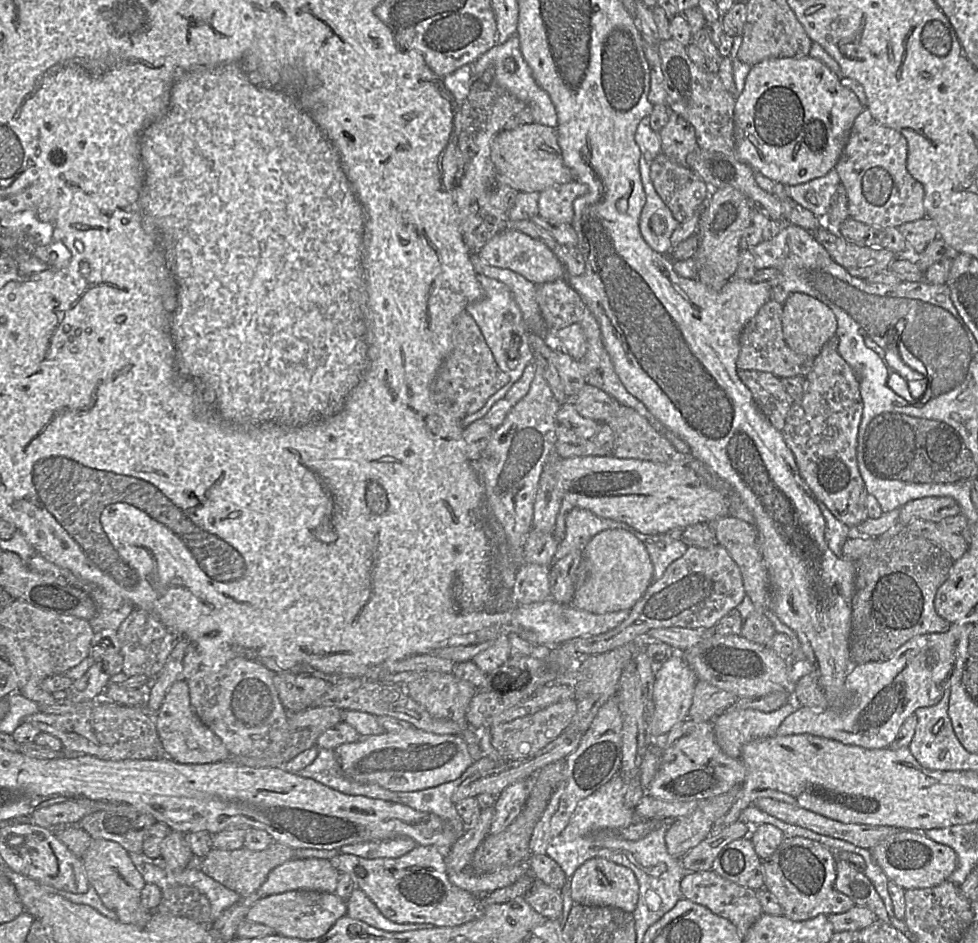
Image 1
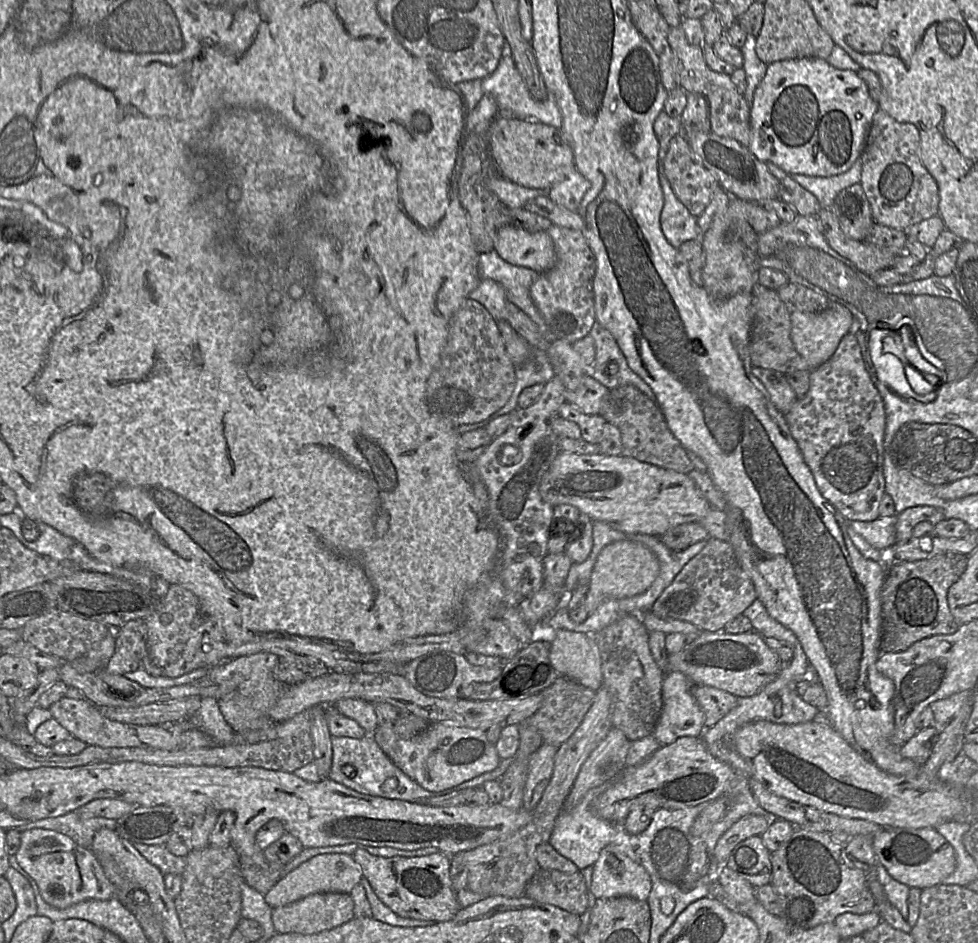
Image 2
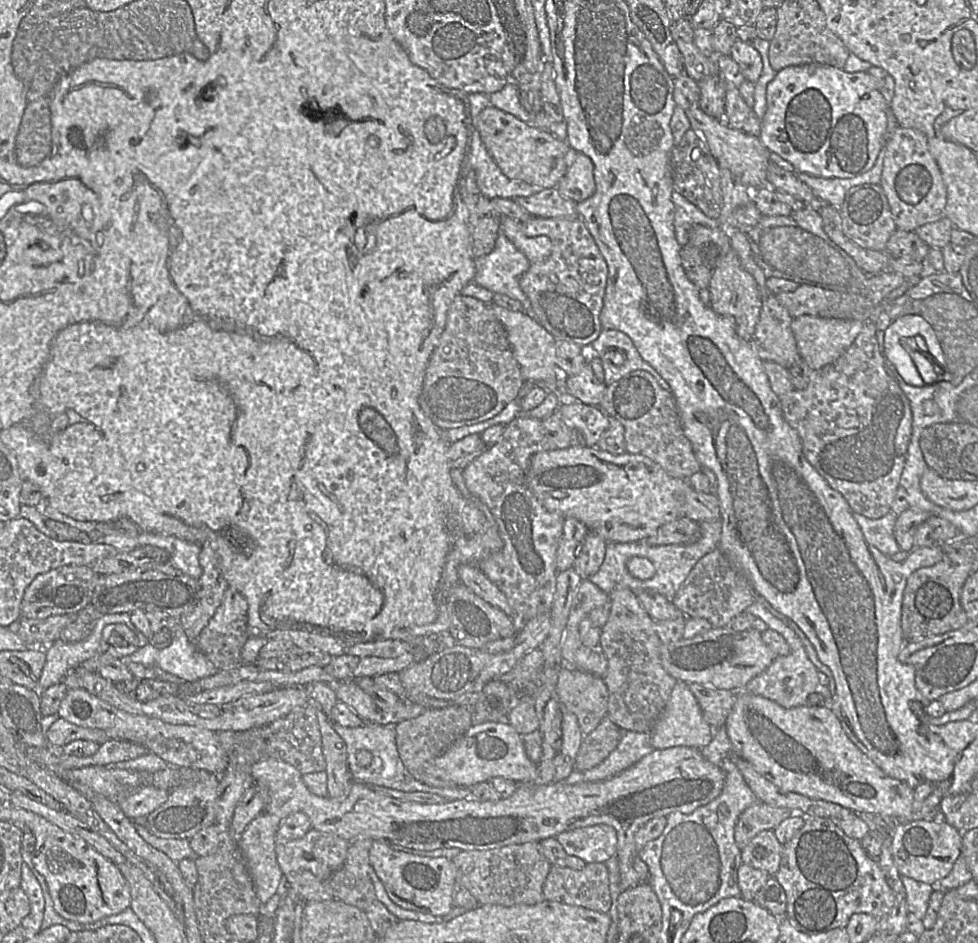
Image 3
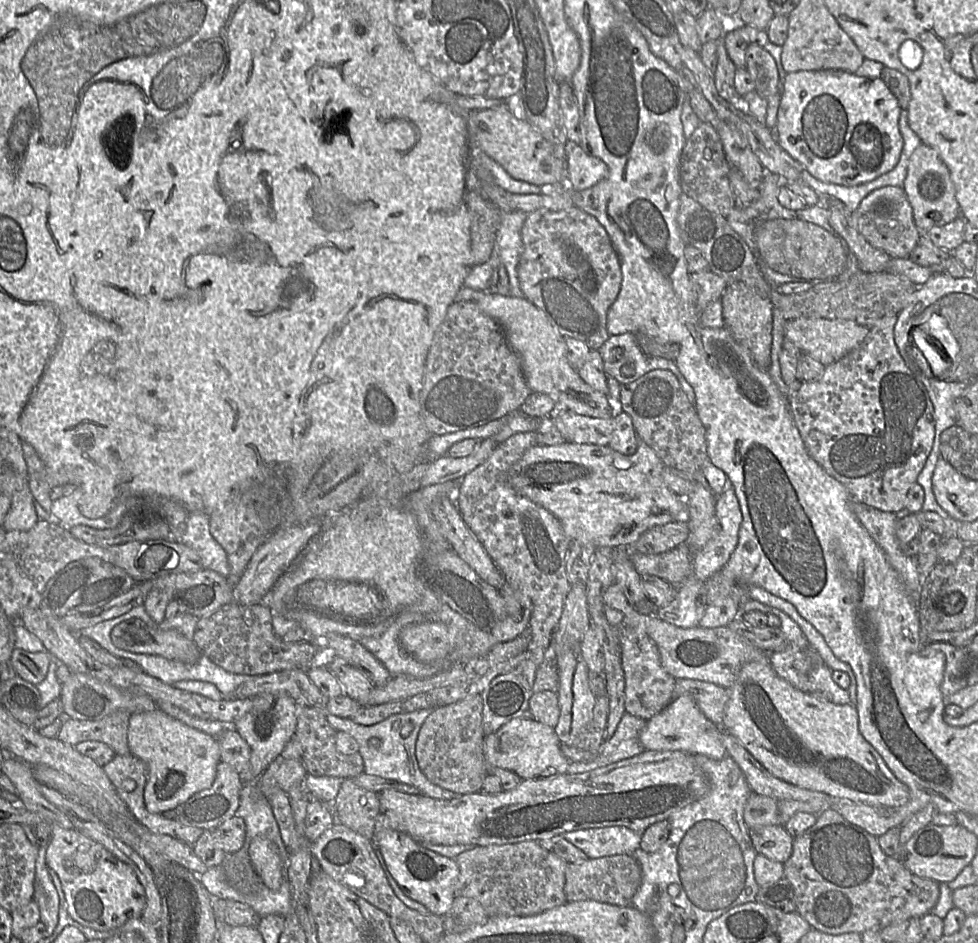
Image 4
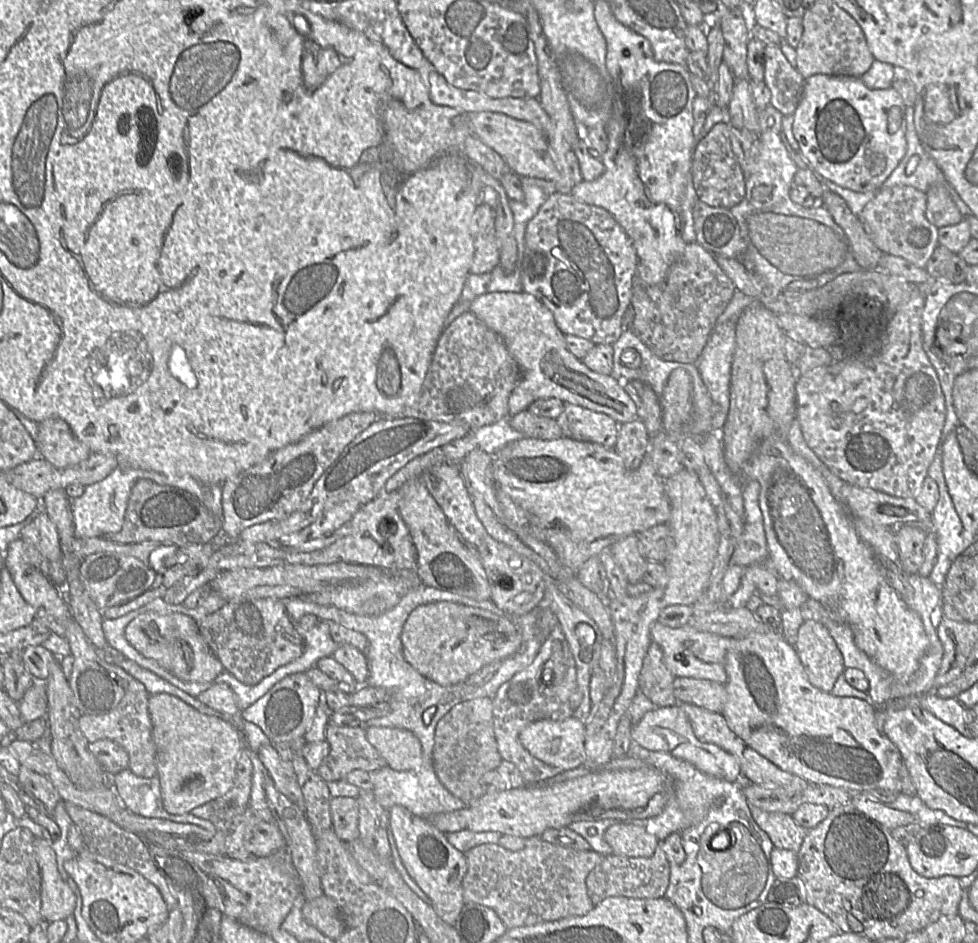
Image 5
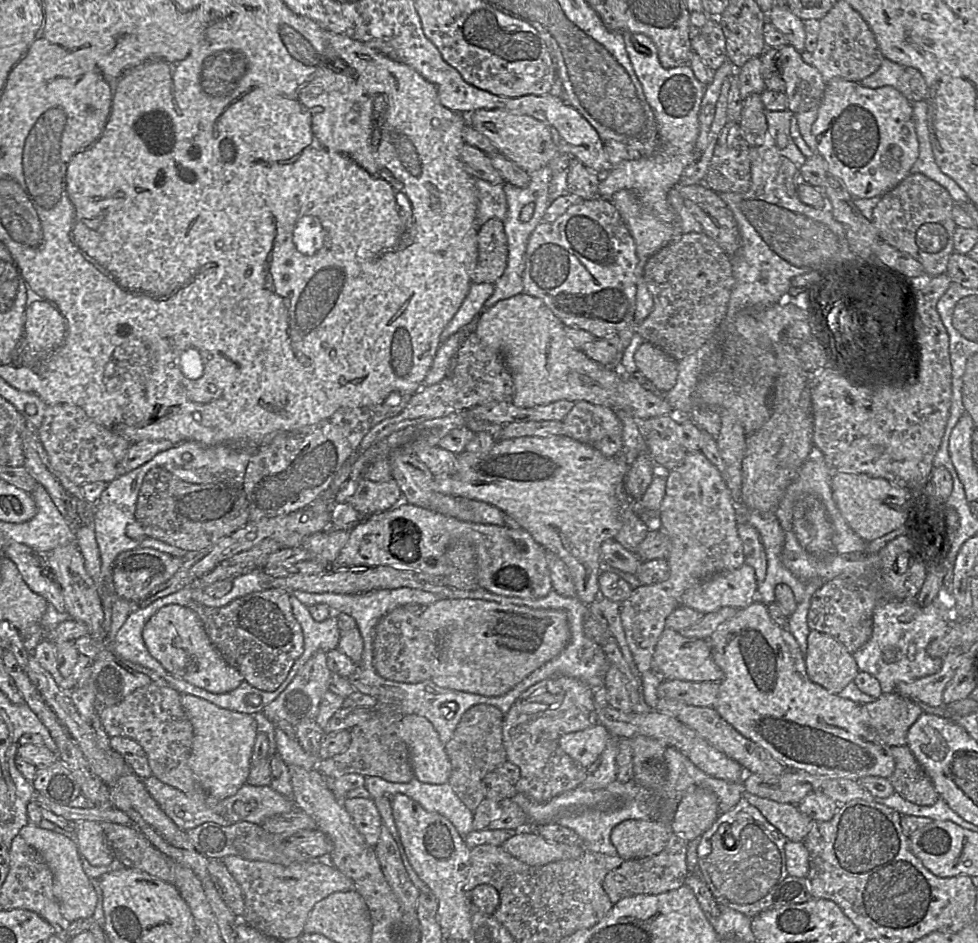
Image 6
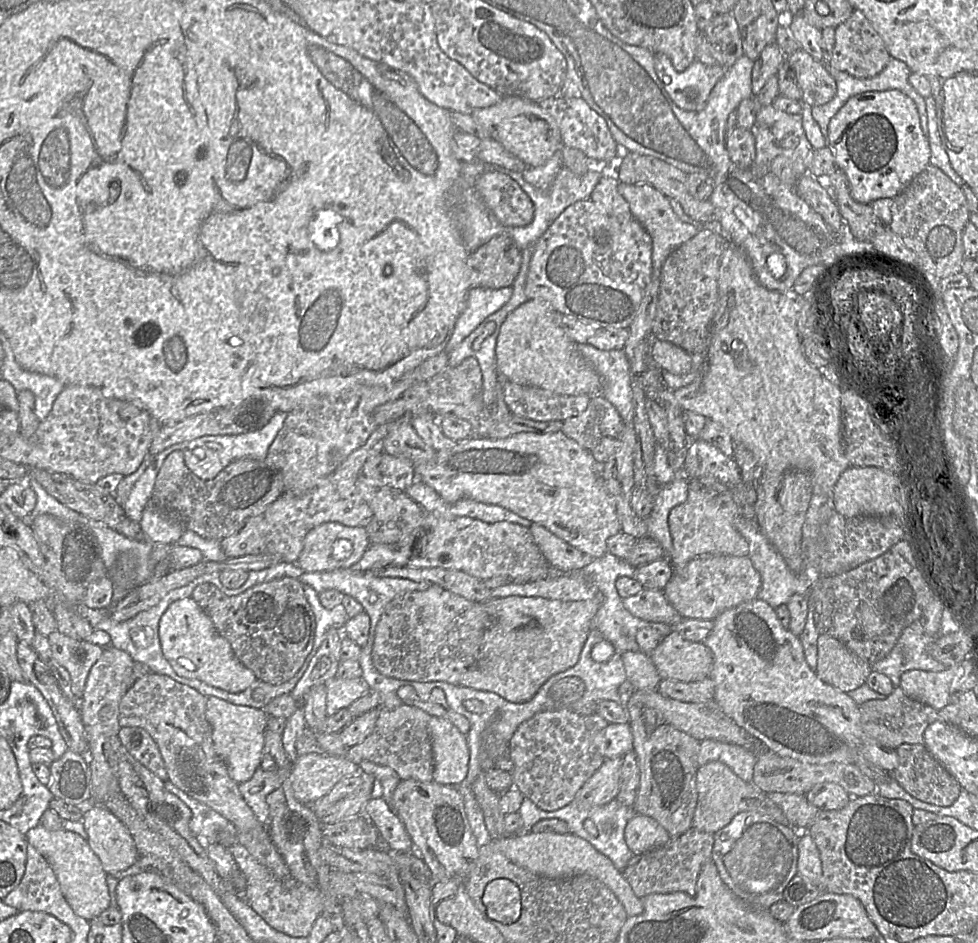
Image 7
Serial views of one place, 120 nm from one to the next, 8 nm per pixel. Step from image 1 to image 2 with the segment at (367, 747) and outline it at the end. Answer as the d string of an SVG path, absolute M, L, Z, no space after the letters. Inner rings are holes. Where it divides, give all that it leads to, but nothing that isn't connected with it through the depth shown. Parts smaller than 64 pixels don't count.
M431 723L425 731L417 736L399 741L396 749L388 756L412 780L432 792L454 788L481 774L491 772L501 761L495 744L487 739L485 731L441 723Z

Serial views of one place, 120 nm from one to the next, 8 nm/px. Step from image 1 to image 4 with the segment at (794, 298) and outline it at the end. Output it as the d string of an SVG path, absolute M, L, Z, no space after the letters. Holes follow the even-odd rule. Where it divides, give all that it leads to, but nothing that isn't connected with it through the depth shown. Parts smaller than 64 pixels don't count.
M795 318L786 321L785 337L802 353L828 366L855 349L867 336L869 328L854 321L825 318Z

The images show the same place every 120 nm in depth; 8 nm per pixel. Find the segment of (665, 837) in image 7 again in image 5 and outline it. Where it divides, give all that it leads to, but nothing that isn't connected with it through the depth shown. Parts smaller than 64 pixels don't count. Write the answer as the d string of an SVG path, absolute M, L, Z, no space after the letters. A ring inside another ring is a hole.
M616 824L610 827L605 832L605 840L614 854L634 858L652 856L661 842L644 827L633 824Z

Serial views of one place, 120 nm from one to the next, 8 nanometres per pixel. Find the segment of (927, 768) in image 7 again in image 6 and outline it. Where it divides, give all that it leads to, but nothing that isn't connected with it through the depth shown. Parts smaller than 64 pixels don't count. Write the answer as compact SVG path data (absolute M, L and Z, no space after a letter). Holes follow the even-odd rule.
M907 745L892 746L891 754L895 760L895 769L888 779L895 792L920 806L934 804L939 795L910 748Z

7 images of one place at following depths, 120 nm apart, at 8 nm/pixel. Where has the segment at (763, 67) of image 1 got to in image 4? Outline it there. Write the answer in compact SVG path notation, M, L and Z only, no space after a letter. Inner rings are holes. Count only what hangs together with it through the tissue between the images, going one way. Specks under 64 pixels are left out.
M843 70L797 71L784 76L775 128L770 129L778 144L815 178L843 186L870 182L898 163L903 138L899 130L902 108L880 78L856 76Z

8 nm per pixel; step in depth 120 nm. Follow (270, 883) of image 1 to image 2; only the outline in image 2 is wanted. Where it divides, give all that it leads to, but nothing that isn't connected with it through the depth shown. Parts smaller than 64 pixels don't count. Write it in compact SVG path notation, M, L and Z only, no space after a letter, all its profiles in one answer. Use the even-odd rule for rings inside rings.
M319 854L301 863L297 868L280 878L265 894L265 902L271 908L287 906L309 895L318 893L347 893L363 878L361 866L350 854Z

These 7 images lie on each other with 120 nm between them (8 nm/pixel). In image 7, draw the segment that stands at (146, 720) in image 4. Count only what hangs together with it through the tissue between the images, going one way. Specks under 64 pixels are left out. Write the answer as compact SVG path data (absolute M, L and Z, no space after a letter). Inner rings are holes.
M208 697L205 715L212 726L214 749L226 764L229 776L239 785L248 782L260 767L263 755L267 724L265 710L238 706Z

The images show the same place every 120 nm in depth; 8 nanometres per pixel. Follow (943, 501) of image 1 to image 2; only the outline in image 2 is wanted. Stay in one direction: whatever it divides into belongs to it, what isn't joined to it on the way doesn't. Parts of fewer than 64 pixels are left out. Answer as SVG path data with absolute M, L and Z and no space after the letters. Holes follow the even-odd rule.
M915 506L907 508L897 516L895 524L896 543L902 544L912 539L913 528L920 522L932 525L945 519L943 512L931 506Z

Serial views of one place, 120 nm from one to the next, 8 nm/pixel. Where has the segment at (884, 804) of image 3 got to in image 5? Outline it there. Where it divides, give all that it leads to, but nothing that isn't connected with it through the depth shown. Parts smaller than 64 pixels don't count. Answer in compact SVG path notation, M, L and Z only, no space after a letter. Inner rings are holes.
M779 631L750 633L741 638L731 639L730 648L725 659L725 669L728 679L725 684L726 701L721 714L724 716L728 726L734 733L743 739L748 746L753 748L777 767L799 776L810 783L843 788L851 793L865 793L872 789L885 789L901 793L899 769L903 765L903 761L896 746L879 731L876 724L875 706L869 701L854 697L835 696L831 692L823 692L814 687L806 676L795 647L789 644Z

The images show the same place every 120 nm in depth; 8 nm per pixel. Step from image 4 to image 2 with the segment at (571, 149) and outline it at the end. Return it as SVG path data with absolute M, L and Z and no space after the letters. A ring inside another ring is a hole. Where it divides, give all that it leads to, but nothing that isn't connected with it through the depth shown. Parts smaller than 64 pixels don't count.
M574 169L562 181L548 189L546 194L558 206L577 212L590 186L591 183Z

